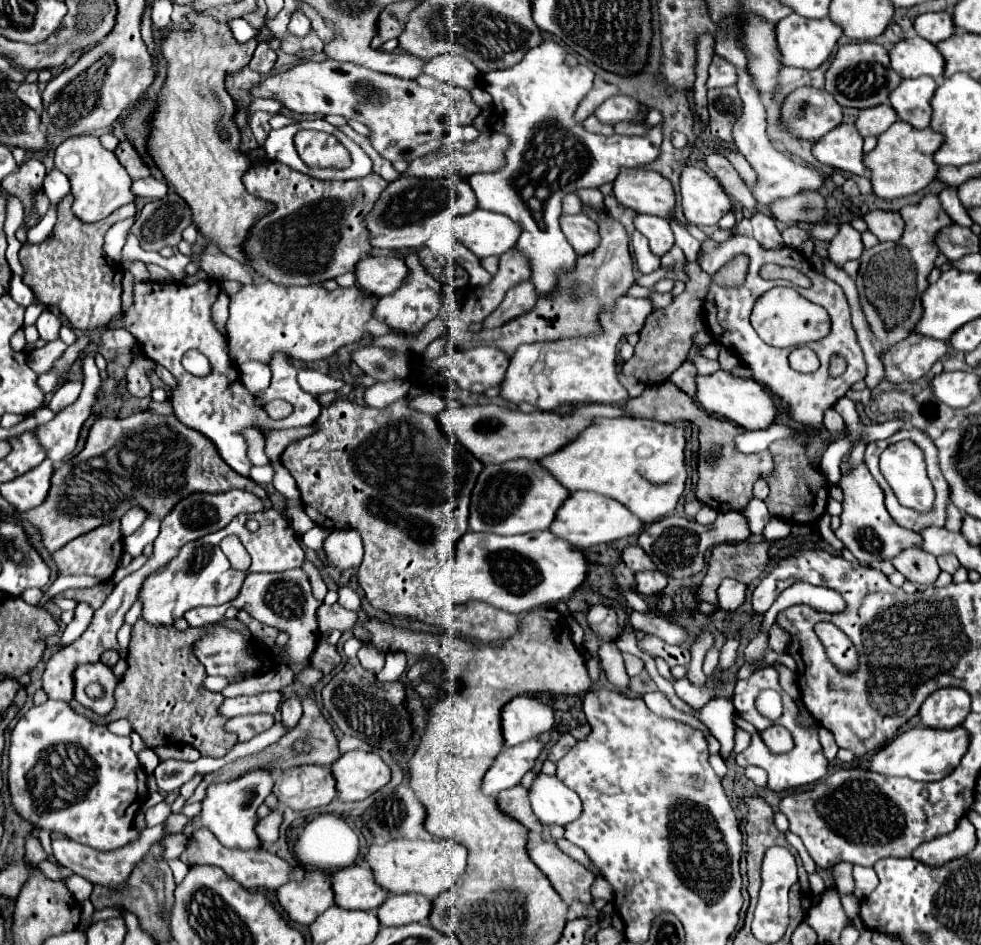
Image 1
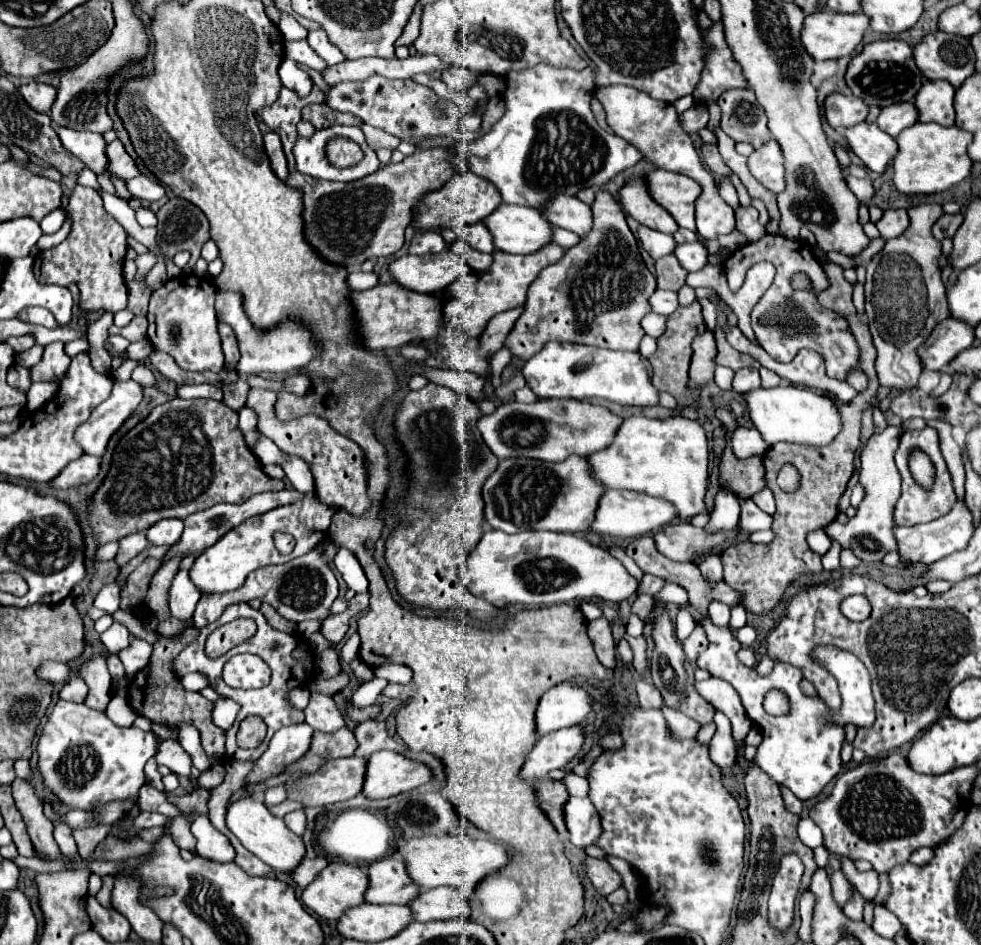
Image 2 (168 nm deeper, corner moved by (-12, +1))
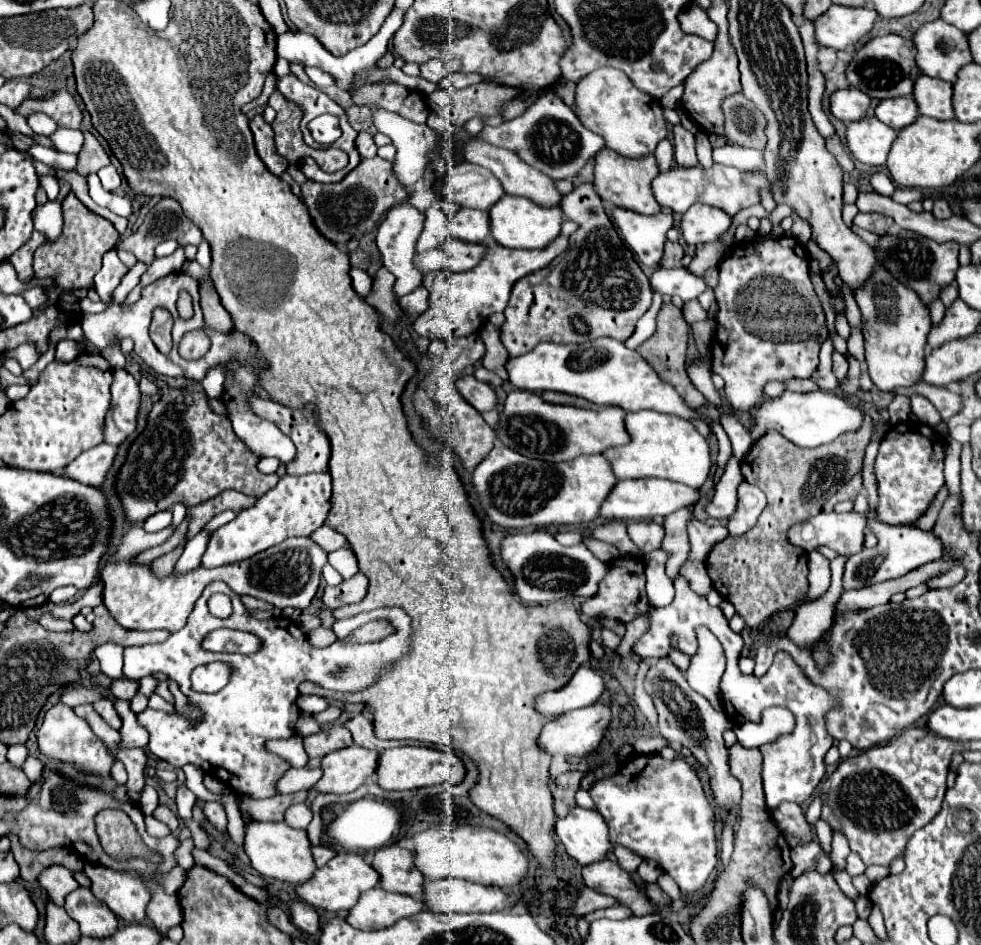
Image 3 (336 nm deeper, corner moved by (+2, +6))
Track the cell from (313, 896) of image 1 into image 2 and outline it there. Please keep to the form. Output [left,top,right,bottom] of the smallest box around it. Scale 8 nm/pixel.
[302,861,368,921]

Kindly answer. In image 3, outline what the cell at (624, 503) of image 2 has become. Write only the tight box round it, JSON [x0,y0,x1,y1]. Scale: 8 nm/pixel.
[600,478,700,520]

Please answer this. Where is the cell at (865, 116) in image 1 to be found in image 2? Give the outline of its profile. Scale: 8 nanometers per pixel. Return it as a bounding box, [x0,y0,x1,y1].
[878,103,918,137]

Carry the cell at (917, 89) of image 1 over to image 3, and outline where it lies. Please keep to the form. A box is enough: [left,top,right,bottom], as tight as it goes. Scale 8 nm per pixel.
[914,76,954,120]

